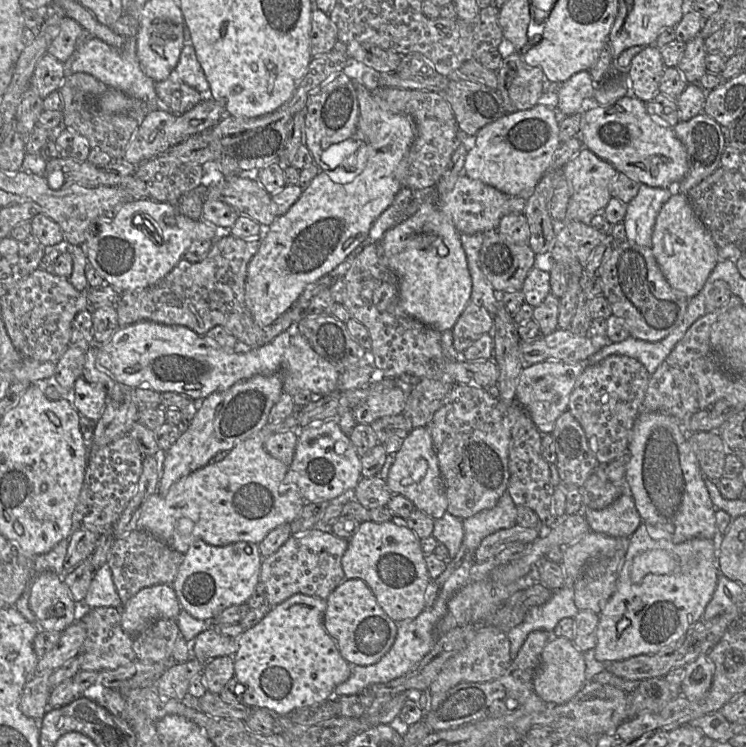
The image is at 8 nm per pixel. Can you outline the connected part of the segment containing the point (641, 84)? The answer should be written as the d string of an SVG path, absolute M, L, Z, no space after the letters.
M648 45L636 54L626 71L635 97L649 102L659 92L659 85L665 70L661 50Z

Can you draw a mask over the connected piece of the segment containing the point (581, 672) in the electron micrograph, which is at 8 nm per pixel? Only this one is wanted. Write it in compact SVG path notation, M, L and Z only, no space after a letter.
M552 637L541 654L541 662L533 680L534 691L547 705L567 703L586 684L585 670L583 652L567 638Z

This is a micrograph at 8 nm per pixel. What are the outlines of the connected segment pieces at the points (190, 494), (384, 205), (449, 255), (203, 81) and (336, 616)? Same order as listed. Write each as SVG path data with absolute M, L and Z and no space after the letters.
M295 407L295 410L280 422L267 423L254 435L233 447L221 461L210 462L182 478L171 486L165 496L158 492L150 495L140 508L138 527L185 554L191 544L198 539L215 546L226 546L240 541L259 544L271 530L294 521L306 500L294 483L283 484L289 466L270 455L264 447L264 442L276 433L299 431L300 408L302 407Z
M353 82L359 105L357 134L351 138L359 143L359 149L355 151L355 178L351 183L341 184L333 181L327 170L320 170L288 212L278 216L269 227L264 228L259 250L248 264L245 301L254 321L263 328L290 309L307 285L328 274L336 274L348 255L368 237L373 223L388 209L397 193L405 186L408 153L416 134L415 123L405 114L383 110L361 82Z
M424 201L380 241L384 262L397 278L403 310L440 333L454 327L471 301L472 278L460 235L433 201Z
M192 39L185 43L175 71L187 85L199 91L204 97L209 95L210 85L197 59Z
M345 579L328 596L324 626L350 665L375 664L390 650L397 635L397 623L383 611L369 586L361 579Z

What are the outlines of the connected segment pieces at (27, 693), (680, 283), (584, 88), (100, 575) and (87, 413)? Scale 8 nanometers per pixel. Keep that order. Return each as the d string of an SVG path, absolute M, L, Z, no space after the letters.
M52 672L35 673L26 683L20 700L20 710L25 716L41 720L49 709L48 700L52 690L49 677Z
M681 192L673 194L662 206L653 229L651 249L670 286L688 298L703 288L718 263L718 246L696 215L687 194Z
M580 71L557 87L557 110L564 115L581 111L594 95L595 84L589 71Z
M108 563L96 570L87 594L80 603L83 604L83 607L86 607L85 609L97 607L121 608L123 606Z
M81 376L74 383L70 401L79 414L97 421L103 413L107 397L102 388L95 387Z

